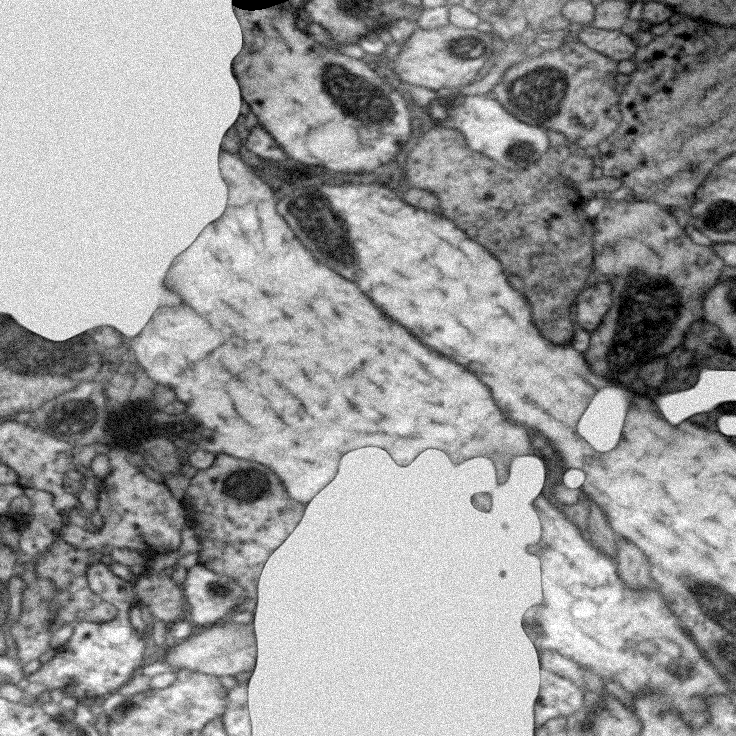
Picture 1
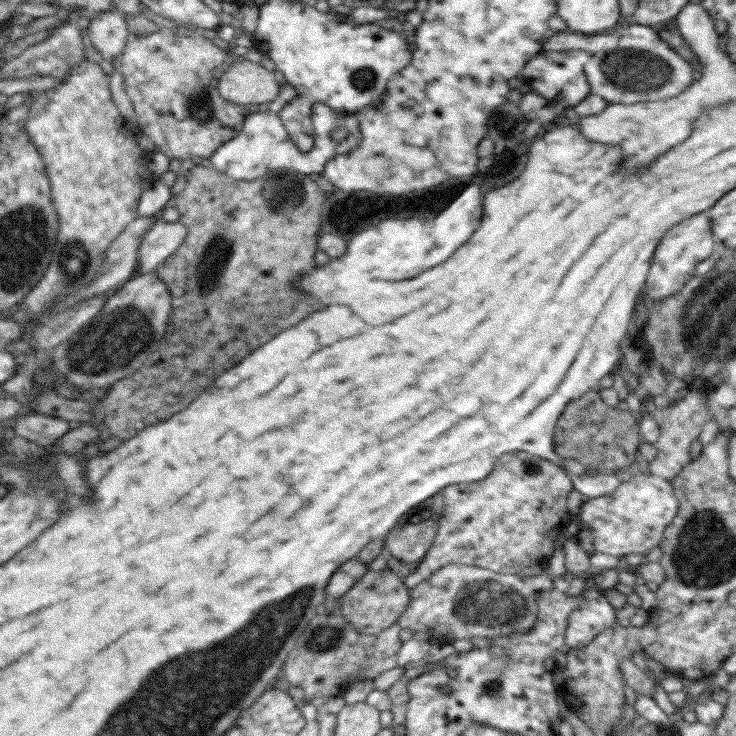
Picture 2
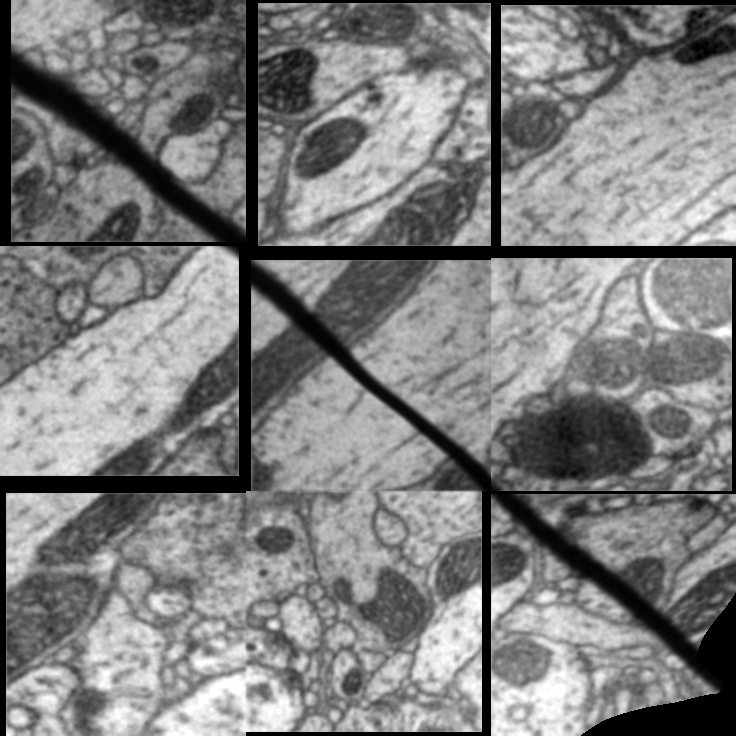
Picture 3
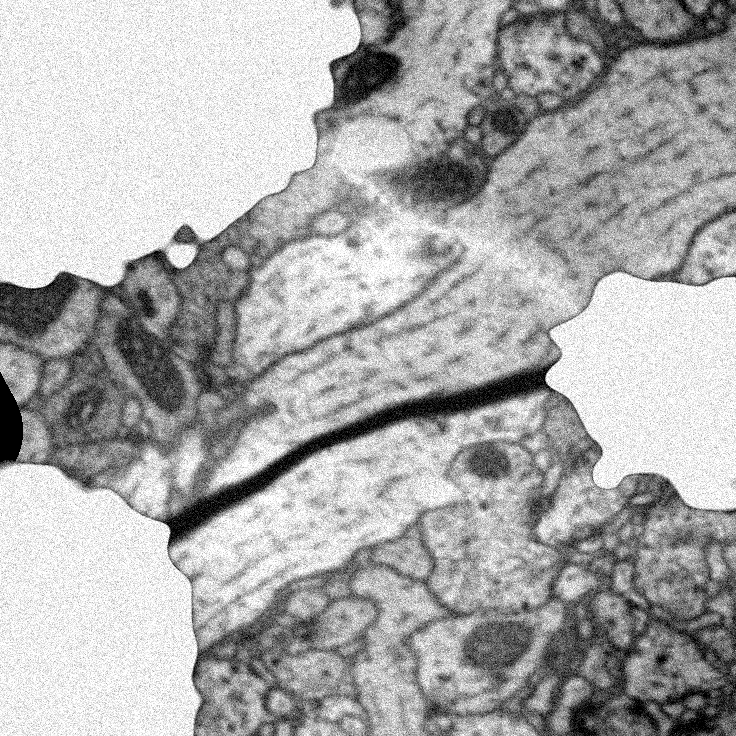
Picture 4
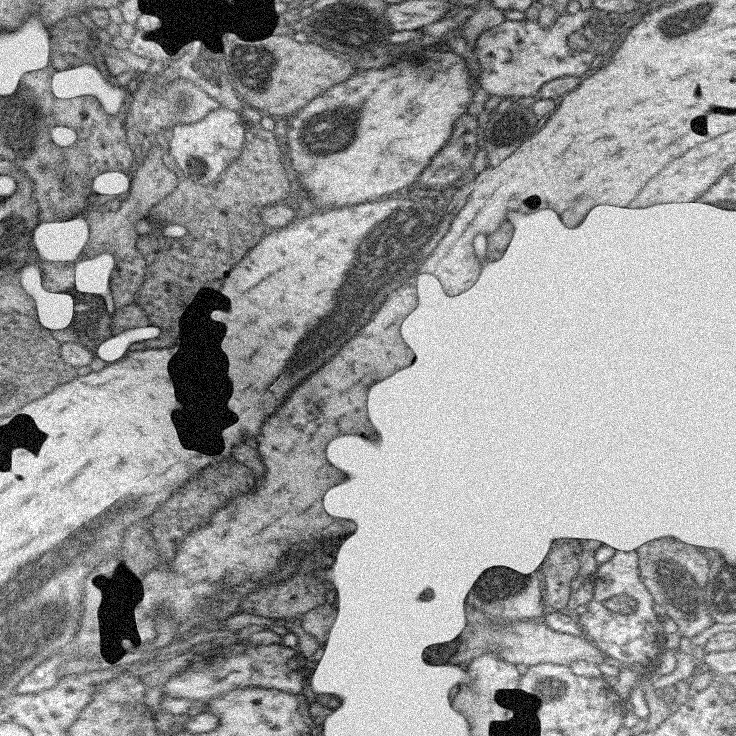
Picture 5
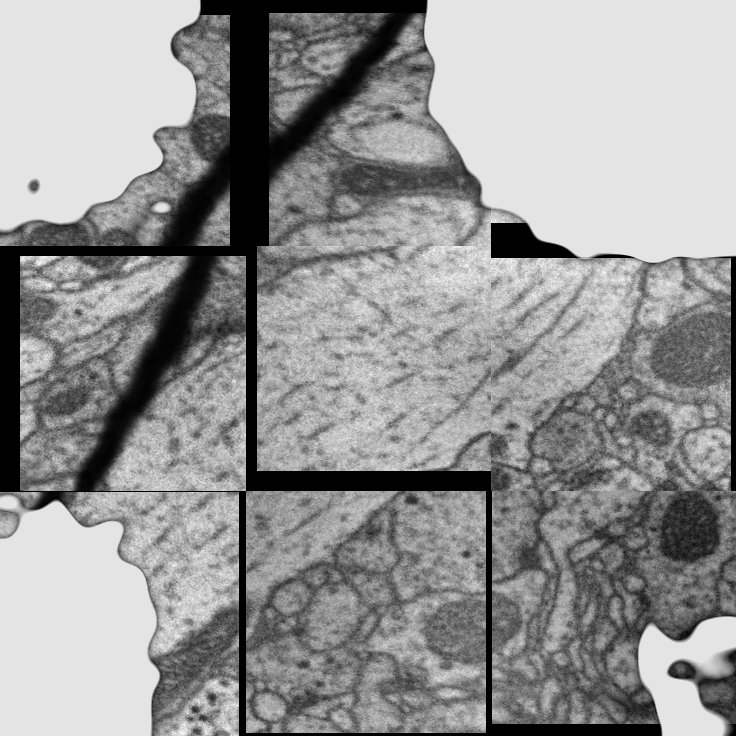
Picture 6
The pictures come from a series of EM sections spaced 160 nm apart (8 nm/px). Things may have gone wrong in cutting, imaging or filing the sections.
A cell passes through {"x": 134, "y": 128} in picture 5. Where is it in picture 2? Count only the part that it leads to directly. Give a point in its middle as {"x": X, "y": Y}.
{"x": 169, "y": 82}

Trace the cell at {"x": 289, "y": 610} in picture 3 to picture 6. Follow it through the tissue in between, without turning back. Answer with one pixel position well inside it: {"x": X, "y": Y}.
{"x": 289, "y": 599}

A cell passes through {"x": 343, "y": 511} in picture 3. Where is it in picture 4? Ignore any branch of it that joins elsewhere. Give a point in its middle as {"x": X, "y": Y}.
{"x": 383, "y": 673}

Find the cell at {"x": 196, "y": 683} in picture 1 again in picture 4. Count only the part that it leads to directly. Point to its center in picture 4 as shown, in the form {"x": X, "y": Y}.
{"x": 625, "y": 735}

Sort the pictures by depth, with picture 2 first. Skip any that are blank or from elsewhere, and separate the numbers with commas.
2, 6, 4, 1, 5, 3

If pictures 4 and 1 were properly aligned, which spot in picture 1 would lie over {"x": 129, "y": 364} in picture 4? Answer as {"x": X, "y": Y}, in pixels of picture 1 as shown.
{"x": 652, "y": 342}

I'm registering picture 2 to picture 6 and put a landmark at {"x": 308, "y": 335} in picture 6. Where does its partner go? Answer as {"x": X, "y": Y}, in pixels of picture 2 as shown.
{"x": 320, "y": 370}

